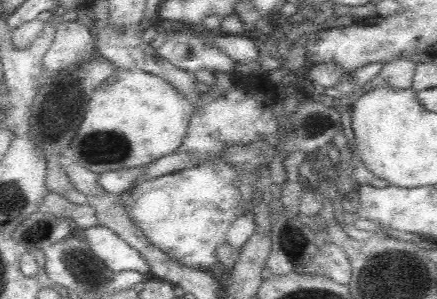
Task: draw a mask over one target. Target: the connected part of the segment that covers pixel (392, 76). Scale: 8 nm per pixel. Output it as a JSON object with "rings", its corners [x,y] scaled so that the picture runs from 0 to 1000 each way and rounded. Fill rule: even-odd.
{"rings":[[[938,194],[906,197],[906,204],[881,211],[865,251],[842,271],[842,278],[826,284],[817,331],[826,318],[844,314],[851,301],[941,298],[950,227],[950,204]]]}

